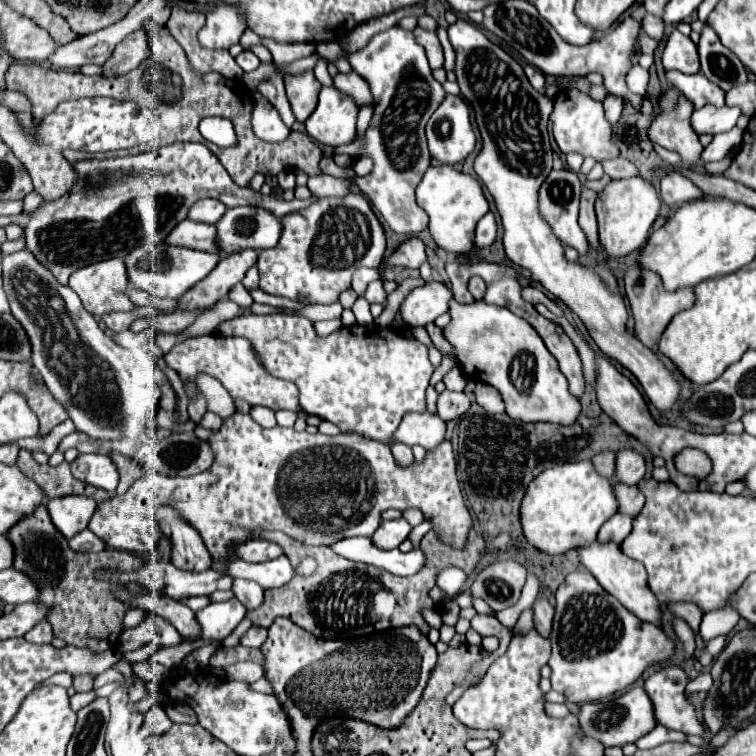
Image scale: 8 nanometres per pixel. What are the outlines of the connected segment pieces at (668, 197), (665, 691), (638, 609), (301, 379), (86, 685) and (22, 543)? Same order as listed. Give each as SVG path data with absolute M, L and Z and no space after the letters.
M672 173L672 175L666 175L660 183L660 197L662 197L662 203L668 205L670 209L678 209L682 203L688 203L692 199L698 199L703 197L704 194L698 187L688 181L686 177L678 175L678 173Z
M666 665L646 679L644 689L654 703L654 715L660 725L686 735L704 735L706 727L698 723L696 711L684 697L686 685L686 671L678 665Z
M594 541L586 547L576 549L580 555L580 563L594 575L594 579L610 593L614 595L626 609L630 609L638 619L642 621L650 621L650 623L660 623L660 611L658 611L658 601L654 597L654 593L650 591L648 583L646 583L646 569L642 567L642 563L628 559L620 547L616 543L610 541Z
M244 315L220 323L220 335L240 335L246 337L252 347L262 357L266 371L274 377L290 379L300 391L300 411L308 415L318 415L326 421L332 421L342 431L352 431L386 445L394 443L394 433L406 413L426 411L426 387L434 373L434 367L428 359L428 347L418 339L408 339L392 327L370 325L352 325L342 327L326 337L320 337L310 319L300 315Z
M76 675L76 677L72 677L74 681L72 681L72 687L76 689L76 691L92 691L92 683L94 683L94 675Z
M38 507L30 517L18 521L8 531L8 539L16 549L14 567L36 581L40 601L52 609L48 621L54 635L74 647L90 649L94 653L116 649L124 631L122 619L132 607L114 597L114 583L104 579L98 581L96 571L104 569L102 553L74 553L68 547L68 541L52 525L46 507Z

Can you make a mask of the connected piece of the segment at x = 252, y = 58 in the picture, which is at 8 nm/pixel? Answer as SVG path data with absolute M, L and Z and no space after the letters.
M242 51L242 53L236 57L236 63L238 63L246 73L250 73L250 71L258 69L260 59L258 59L254 53L250 53L250 51Z

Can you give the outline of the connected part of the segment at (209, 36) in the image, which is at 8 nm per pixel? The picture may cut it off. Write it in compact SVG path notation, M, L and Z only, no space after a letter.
M226 3L214 5L206 13L206 25L200 29L200 43L208 49L228 49L240 41L246 25L238 9Z

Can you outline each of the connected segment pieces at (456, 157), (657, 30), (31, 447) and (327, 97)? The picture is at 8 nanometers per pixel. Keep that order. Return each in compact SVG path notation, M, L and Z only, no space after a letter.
M446 95L426 125L426 139L432 159L446 165L462 163L474 151L470 107L460 95Z
M646 15L644 21L642 21L642 31L648 35L648 37L654 37L654 39L662 39L662 33L664 33L664 23L660 17L654 17L654 15Z
M66 419L64 423L56 425L50 433L46 435L36 435L36 437L30 437L30 439L22 439L18 441L18 447L20 449L26 449L30 453L36 453L36 451L44 451L46 455L52 455L58 447L58 443L62 441L64 435L72 433L74 431L74 423L70 419Z
M322 87L318 107L306 119L306 131L322 145L338 147L356 139L358 105L336 87Z

